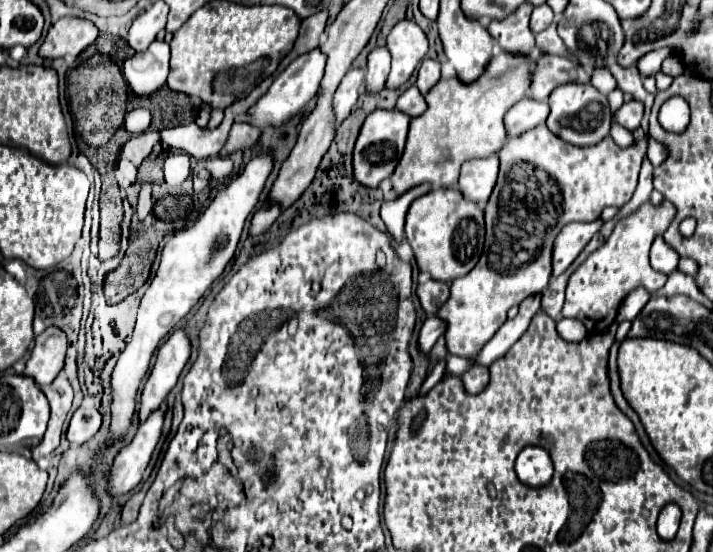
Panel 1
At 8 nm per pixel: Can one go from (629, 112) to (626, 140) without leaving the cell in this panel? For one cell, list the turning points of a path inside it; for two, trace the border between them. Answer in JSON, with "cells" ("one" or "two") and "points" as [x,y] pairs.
{"cells":"two","points":[[614,118],[617,121],[617,124],[619,124],[619,126],[625,127],[626,129],[628,129],[628,131],[632,132]]}

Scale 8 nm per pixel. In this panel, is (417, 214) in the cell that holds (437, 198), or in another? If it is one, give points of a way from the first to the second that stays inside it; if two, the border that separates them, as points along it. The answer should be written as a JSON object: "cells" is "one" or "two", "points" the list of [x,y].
{"cells":"one","points":[[432,208]]}

